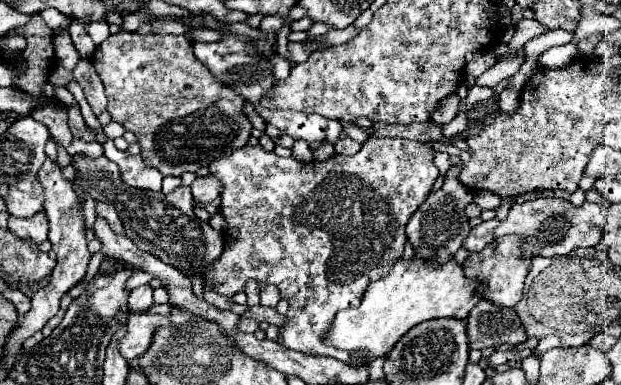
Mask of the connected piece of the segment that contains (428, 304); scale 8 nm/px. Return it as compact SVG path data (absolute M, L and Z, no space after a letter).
M418 257L400 259L384 279L374 281L366 289L360 307L346 309L336 315L332 329L326 337L326 343L346 349L350 353L366 349L368 361L372 361L376 357L390 353L398 339L422 321L438 317L466 319L468 313L482 299L478 285L478 281L468 279L464 275L462 265L456 263L454 257L442 265Z

